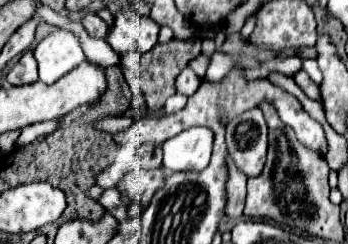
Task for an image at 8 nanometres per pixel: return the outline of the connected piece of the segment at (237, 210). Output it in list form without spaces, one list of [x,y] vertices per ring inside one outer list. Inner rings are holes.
[[[225,159],[227,165],[227,173],[229,173],[229,181],[227,181],[227,207],[225,207],[225,215],[239,219],[243,215],[243,207],[245,207],[245,193],[247,193],[247,175],[241,173],[235,165],[233,159]]]

